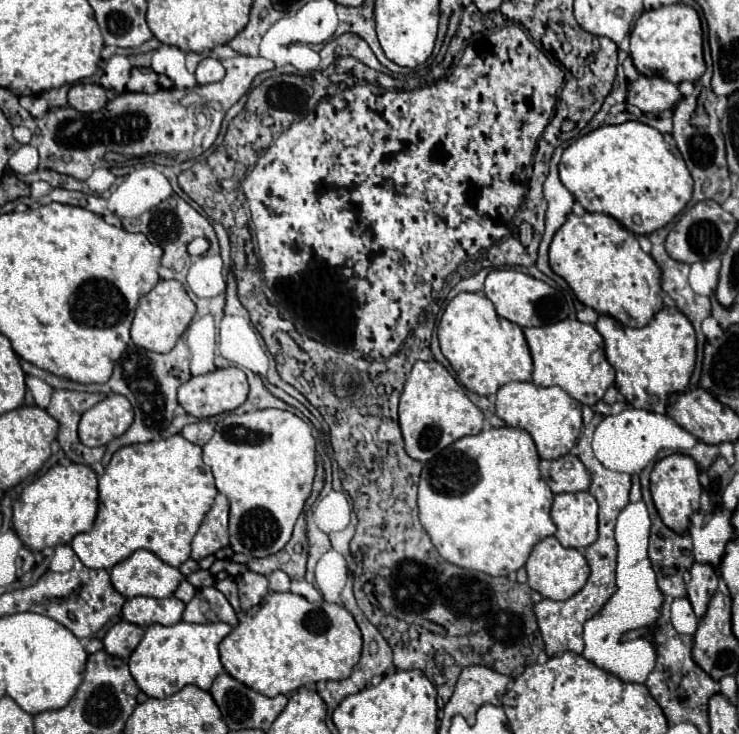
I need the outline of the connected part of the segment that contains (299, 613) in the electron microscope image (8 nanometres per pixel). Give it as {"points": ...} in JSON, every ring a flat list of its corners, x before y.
{"points":[[269,593,219,643,219,653,233,679,267,697,289,695,309,683,347,679,361,657,361,631,343,605,311,603,295,593]]}

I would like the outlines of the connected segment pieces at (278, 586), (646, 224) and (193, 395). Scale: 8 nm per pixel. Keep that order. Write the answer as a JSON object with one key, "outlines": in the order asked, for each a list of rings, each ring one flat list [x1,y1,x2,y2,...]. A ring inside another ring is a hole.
{"outlines":[[[273,571,269,577,269,589,271,591,289,591,289,577,283,571]],[[641,121,601,125,579,137,563,151,559,177,585,211,611,215,637,235,665,227,681,213,693,193,693,179,683,159,669,149,657,129],[635,215,641,217,641,225,633,221]],[[237,367,215,369,205,375,191,377,187,383,183,383,179,387,179,403,189,415,193,415,197,419,205,419,205,417,213,417,213,415,237,409,247,399,247,391,249,391,247,377,241,369,237,369]]]}

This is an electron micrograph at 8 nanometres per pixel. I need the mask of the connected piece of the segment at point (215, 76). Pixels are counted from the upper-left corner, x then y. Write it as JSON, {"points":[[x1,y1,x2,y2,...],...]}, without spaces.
{"points":[[203,59,195,71,195,77,197,77,197,83,199,85,207,85,207,83,217,83,221,81,225,75,225,67,221,65,219,59]]}

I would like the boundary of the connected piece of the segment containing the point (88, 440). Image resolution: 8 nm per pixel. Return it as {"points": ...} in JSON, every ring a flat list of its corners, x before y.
{"points":[[109,395,87,409,79,421,79,439,87,447,107,445,133,423,133,407,123,395]]}

